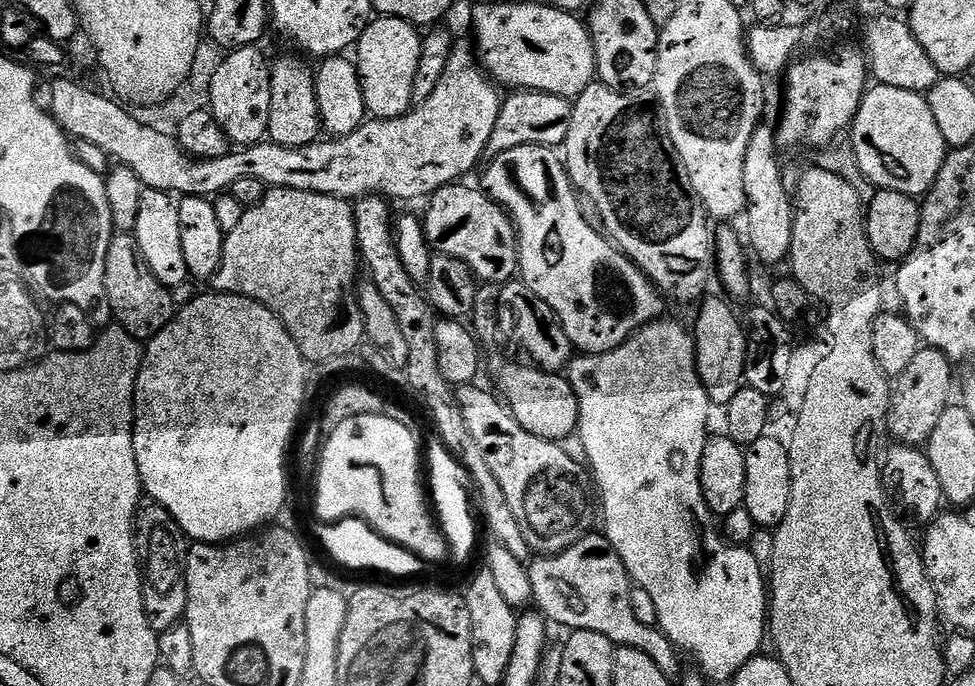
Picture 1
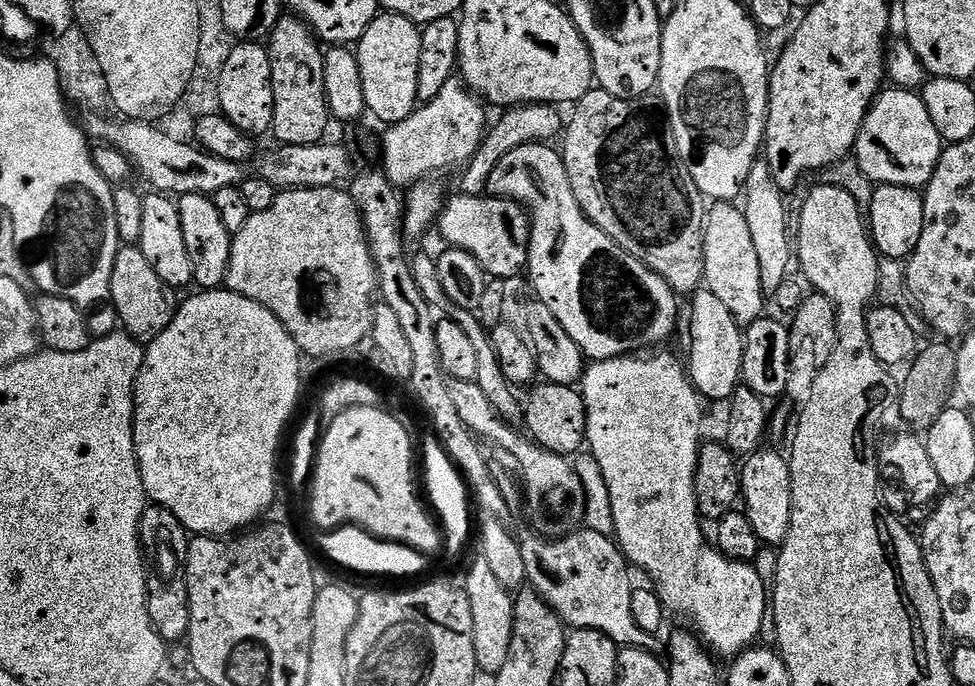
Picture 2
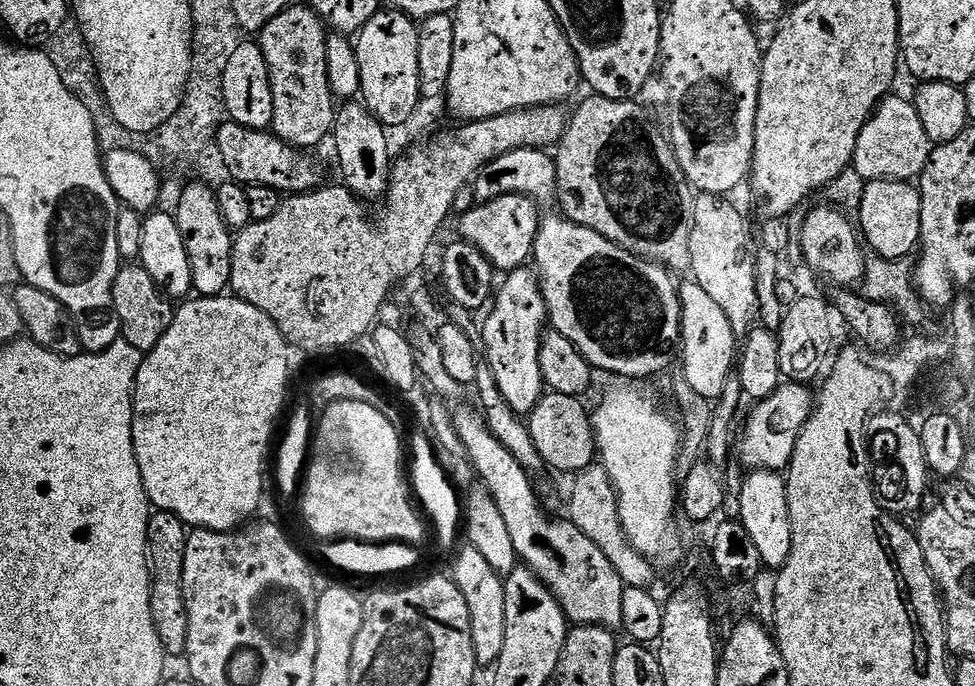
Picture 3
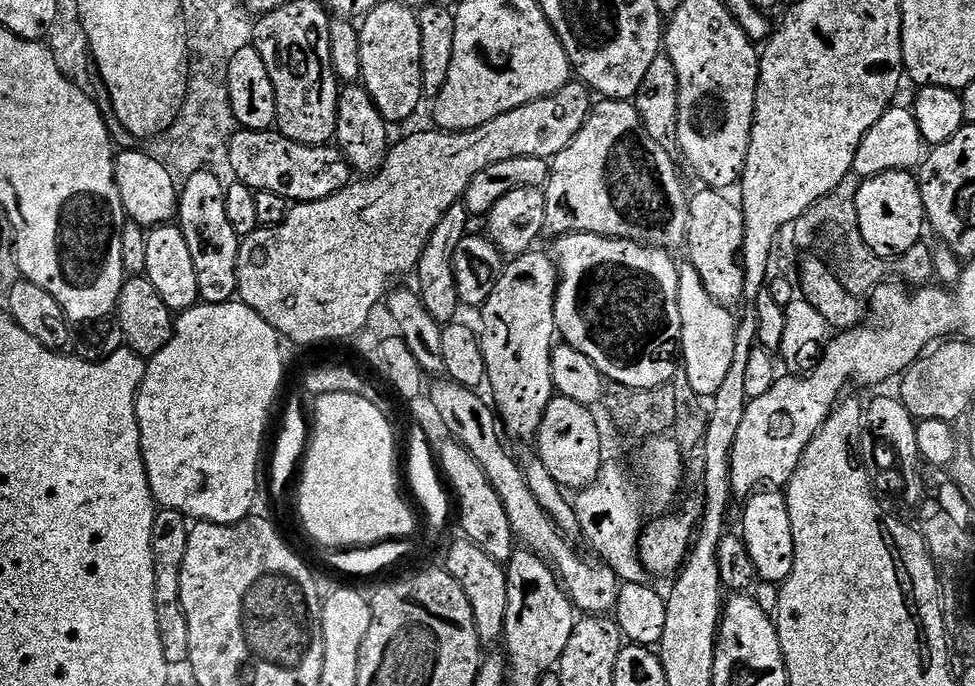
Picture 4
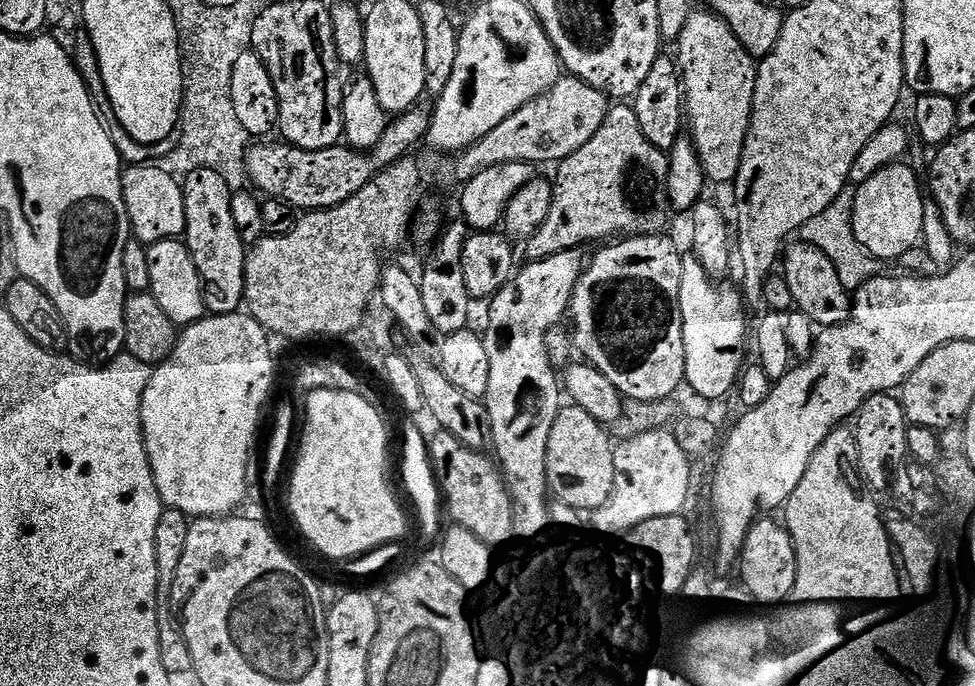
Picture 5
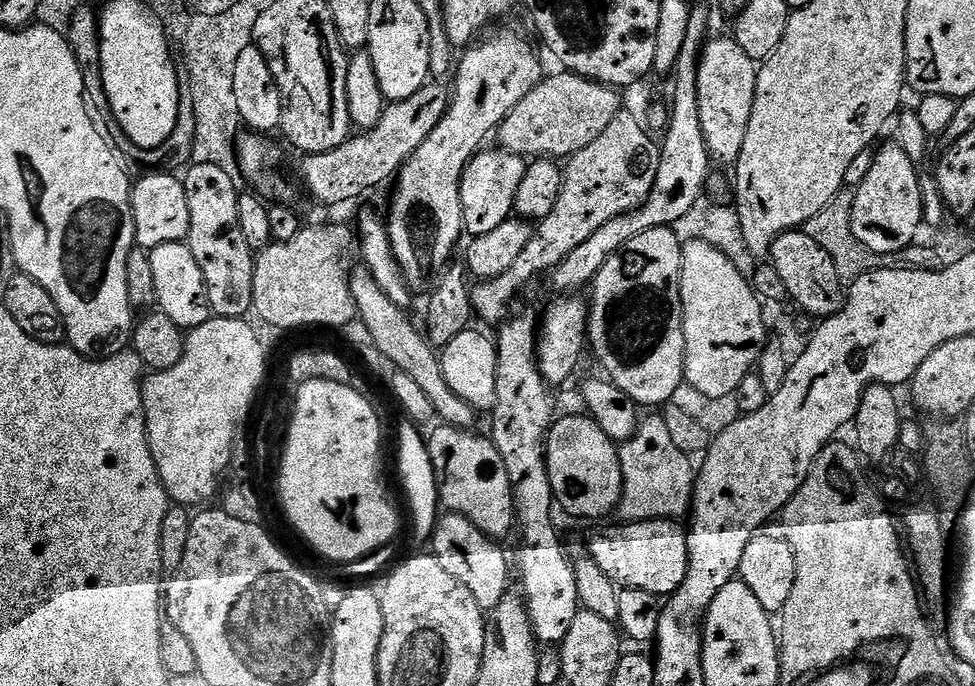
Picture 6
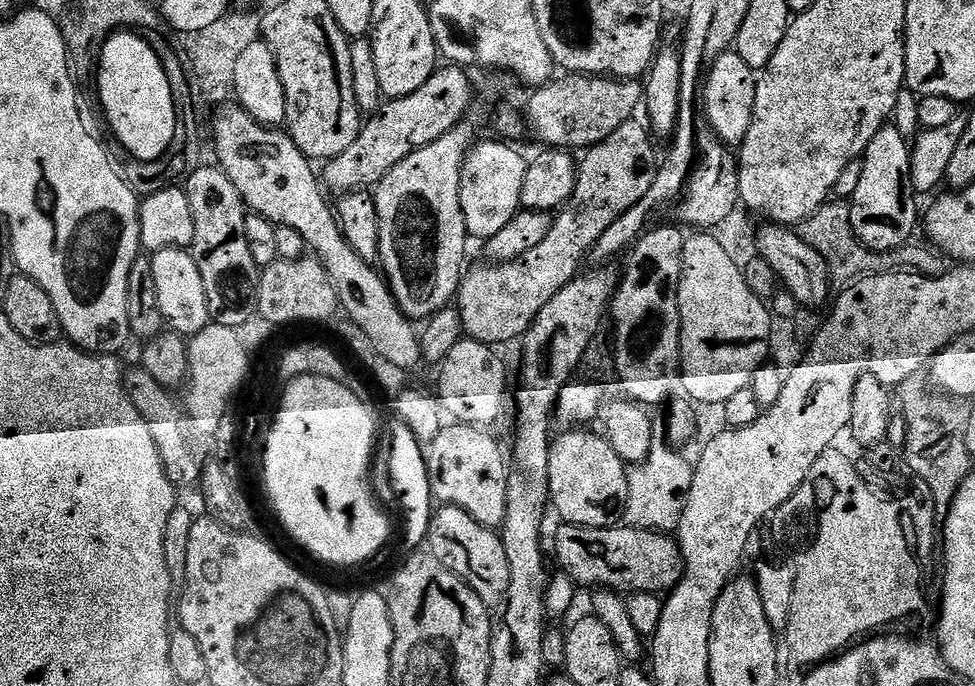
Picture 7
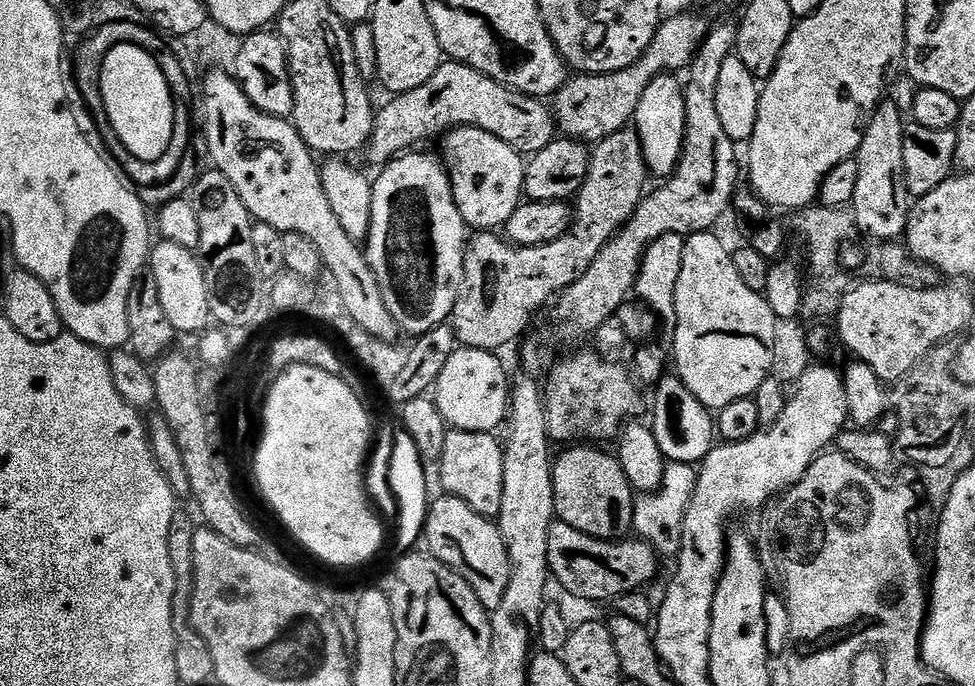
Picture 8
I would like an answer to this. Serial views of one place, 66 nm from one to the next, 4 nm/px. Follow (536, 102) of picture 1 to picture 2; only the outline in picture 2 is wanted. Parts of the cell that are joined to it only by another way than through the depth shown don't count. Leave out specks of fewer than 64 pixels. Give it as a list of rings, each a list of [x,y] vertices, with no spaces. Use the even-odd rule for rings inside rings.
[[[522,104],[507,109],[503,113],[504,117],[487,129],[480,149],[474,153],[463,169],[465,172],[460,180],[459,191],[465,196],[485,195],[488,192],[488,179],[494,166],[498,166],[498,162],[502,162],[502,158],[506,158],[510,150],[527,144],[548,144],[556,135],[557,139],[566,128],[565,117],[560,117],[560,112],[559,107],[550,104]]]

